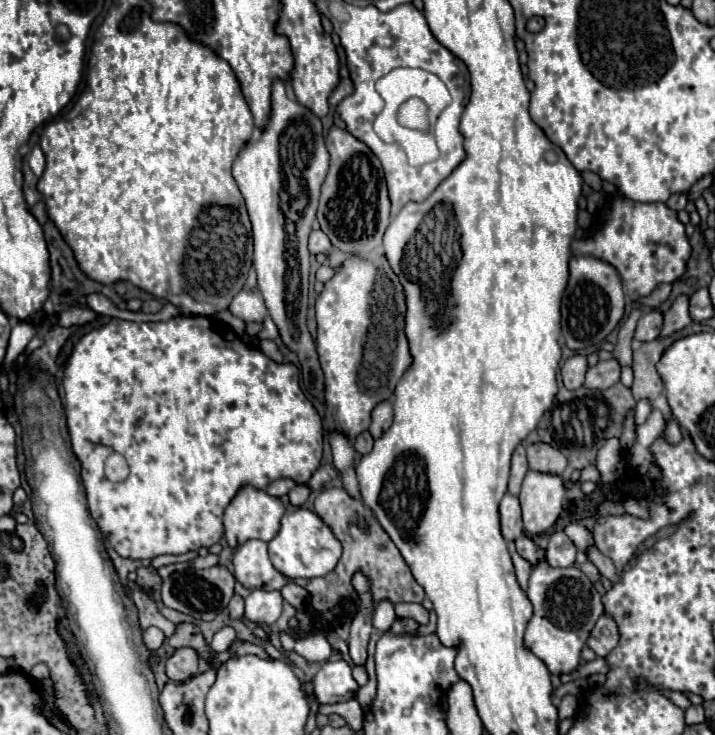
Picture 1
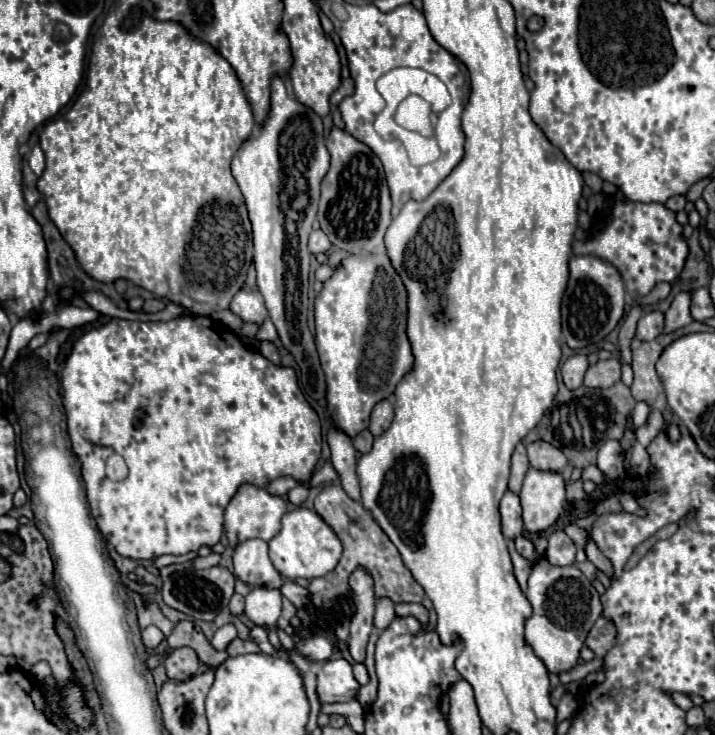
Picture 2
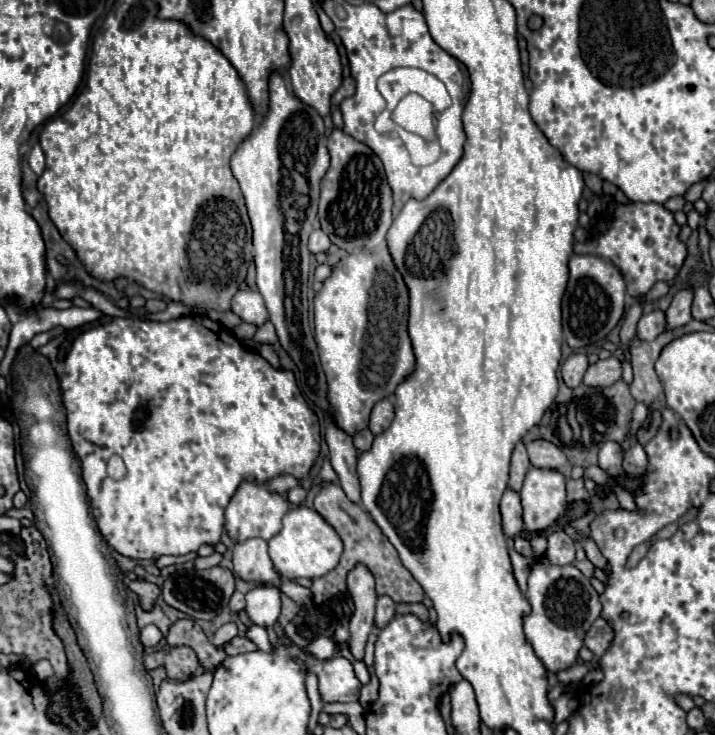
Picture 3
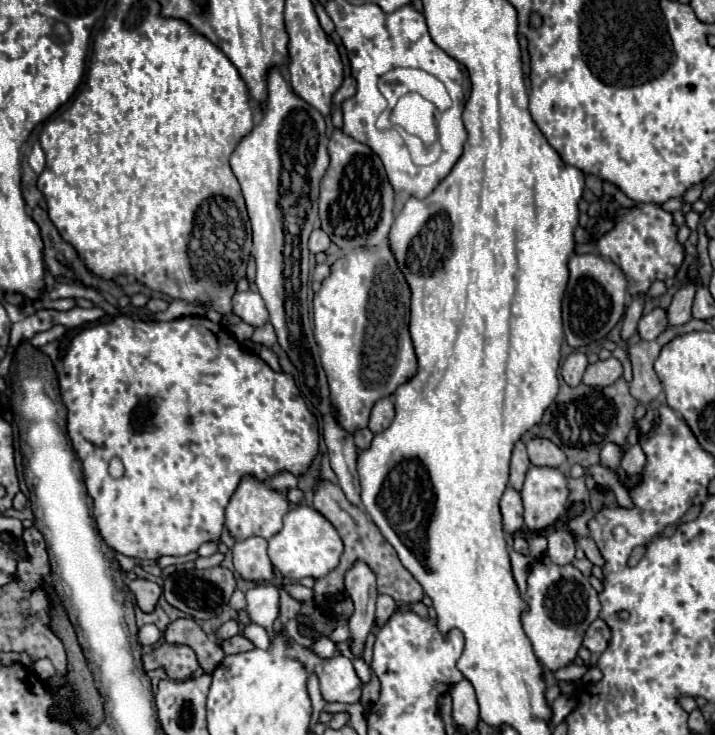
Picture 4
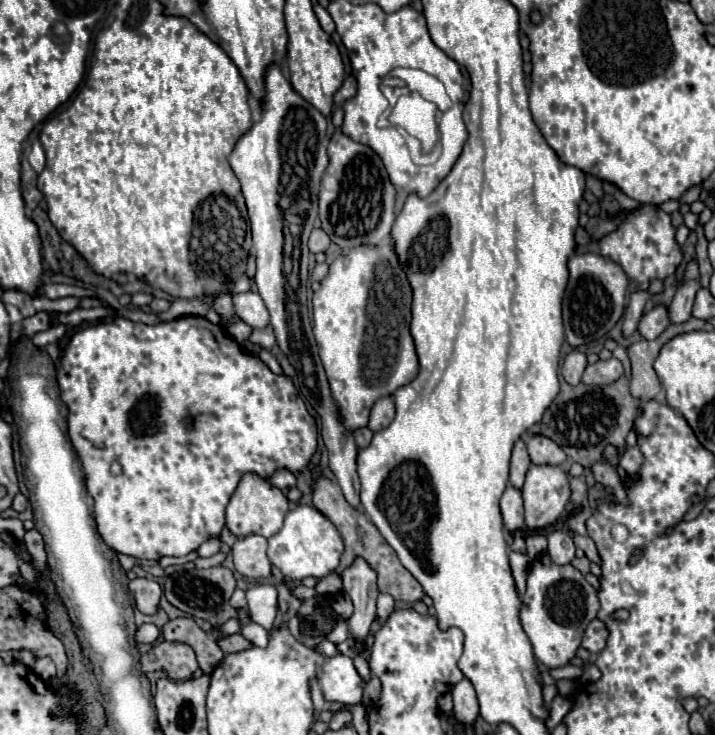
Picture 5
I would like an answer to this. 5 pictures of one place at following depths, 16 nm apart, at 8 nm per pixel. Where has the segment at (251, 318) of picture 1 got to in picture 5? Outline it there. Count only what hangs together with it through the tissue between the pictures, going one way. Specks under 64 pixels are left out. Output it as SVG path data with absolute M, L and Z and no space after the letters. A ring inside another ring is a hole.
M242 292L234 296L234 310L242 322L252 328L266 328L270 324L264 302L256 292Z

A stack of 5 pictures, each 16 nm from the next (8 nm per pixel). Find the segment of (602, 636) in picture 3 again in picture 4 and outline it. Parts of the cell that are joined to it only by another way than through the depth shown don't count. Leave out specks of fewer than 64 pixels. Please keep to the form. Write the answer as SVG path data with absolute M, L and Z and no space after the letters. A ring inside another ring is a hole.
M594 620L590 626L588 626L588 632L584 634L584 640L582 640L582 646L588 648L592 654L602 654L608 646L608 638L610 638L610 628L606 626L604 620Z

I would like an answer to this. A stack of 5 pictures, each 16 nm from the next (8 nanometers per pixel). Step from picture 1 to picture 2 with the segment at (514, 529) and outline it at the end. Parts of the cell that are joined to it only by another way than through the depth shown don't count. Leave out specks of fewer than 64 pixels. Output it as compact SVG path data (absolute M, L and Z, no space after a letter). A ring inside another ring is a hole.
M506 490L502 502L500 502L500 514L502 514L502 532L506 538L516 538L524 532L522 528L522 508L518 494Z

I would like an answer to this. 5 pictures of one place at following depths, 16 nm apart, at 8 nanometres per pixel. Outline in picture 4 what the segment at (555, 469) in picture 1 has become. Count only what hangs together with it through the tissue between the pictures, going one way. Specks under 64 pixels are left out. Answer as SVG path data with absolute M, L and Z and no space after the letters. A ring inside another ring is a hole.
M532 438L532 440L528 440L526 448L528 448L530 462L534 466L562 466L566 462L564 452L560 448L556 448L556 444L552 444L550 440Z

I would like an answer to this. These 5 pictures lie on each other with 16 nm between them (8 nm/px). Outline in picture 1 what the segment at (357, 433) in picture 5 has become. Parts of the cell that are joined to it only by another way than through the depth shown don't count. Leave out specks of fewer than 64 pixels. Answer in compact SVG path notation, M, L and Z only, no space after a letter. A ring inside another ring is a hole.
M368 430L358 434L356 440L354 440L354 448L356 448L358 454L368 454L372 450L372 444L374 444L374 438L372 438L372 434Z

